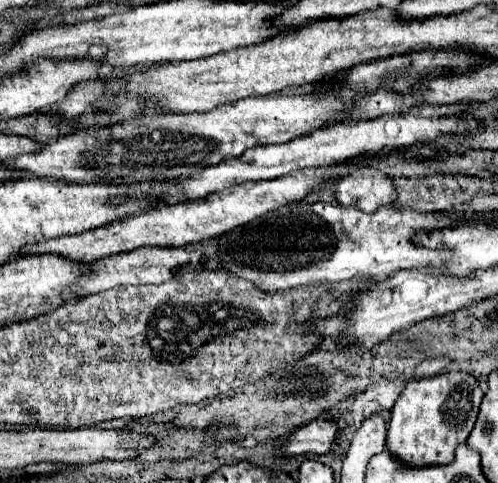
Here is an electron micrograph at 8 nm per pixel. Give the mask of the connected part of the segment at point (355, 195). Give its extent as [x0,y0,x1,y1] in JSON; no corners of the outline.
[336,170,398,211]

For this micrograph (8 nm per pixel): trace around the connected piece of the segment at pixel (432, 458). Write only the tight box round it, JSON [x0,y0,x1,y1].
[386,371,482,467]

